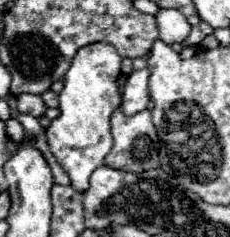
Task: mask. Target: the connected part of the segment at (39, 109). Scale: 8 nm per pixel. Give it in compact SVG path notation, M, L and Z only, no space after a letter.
M20 94L18 96L18 112L20 114L30 114L36 118L42 118L46 114L46 104L40 96L32 96L32 94Z

